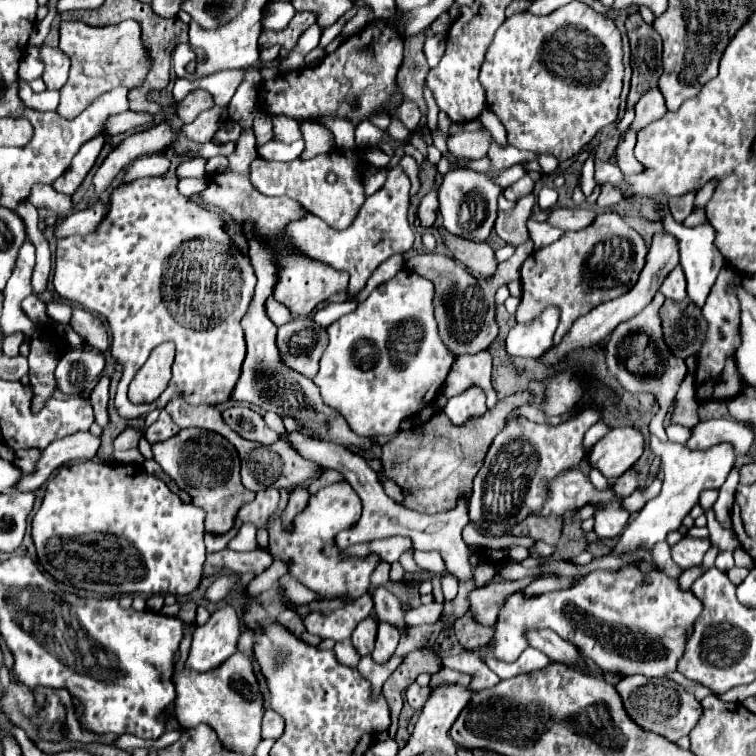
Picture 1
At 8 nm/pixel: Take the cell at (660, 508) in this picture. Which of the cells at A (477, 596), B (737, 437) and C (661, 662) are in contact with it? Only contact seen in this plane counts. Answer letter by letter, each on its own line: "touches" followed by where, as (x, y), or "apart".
A: touches (521, 578)
B: touches (713, 446)
C: touches (621, 568)

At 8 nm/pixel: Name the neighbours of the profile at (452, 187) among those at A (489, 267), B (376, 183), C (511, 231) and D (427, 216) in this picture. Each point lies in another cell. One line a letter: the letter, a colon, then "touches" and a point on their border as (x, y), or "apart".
A: touches (461, 237)
B: apart
C: touches (494, 222)
D: touches (438, 192)

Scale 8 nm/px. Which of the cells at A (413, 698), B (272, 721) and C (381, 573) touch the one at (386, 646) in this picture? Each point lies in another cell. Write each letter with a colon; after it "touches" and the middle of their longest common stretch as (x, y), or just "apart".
A: apart
B: apart
C: apart

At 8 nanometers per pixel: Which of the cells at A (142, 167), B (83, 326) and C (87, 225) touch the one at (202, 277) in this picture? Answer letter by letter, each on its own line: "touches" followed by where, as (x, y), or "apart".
A: touches (141, 177)
B: touches (88, 310)
C: touches (86, 234)

